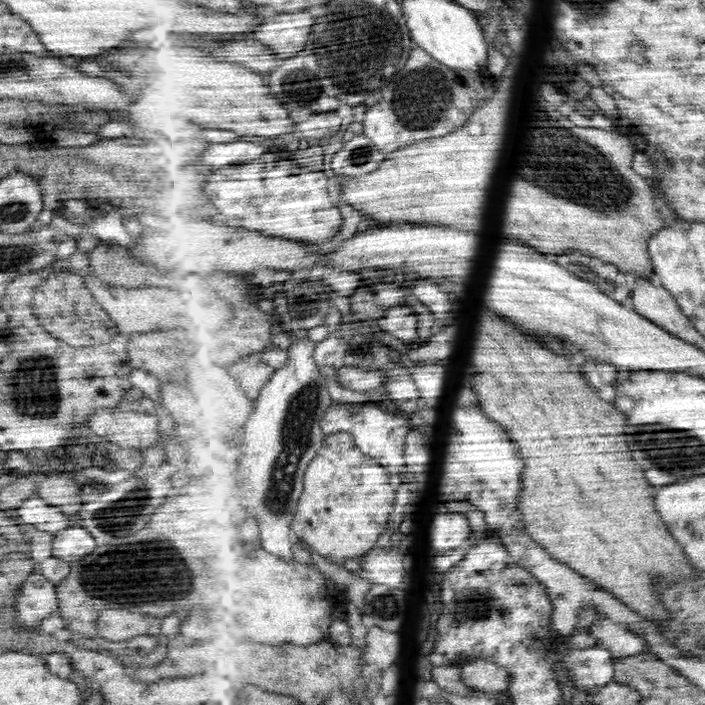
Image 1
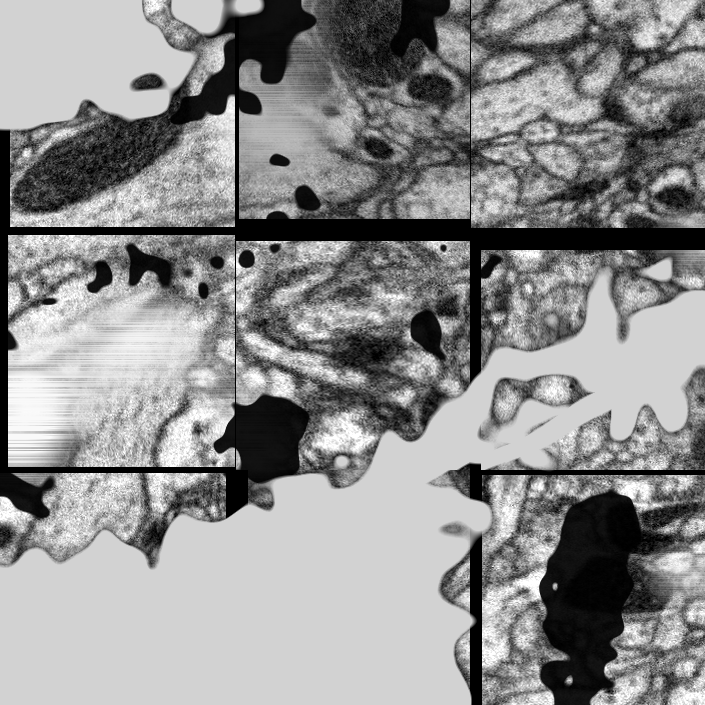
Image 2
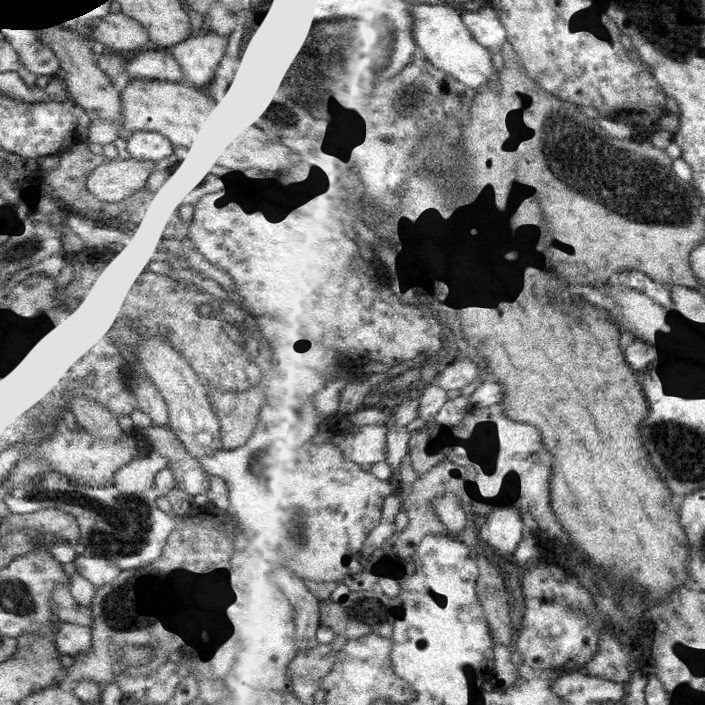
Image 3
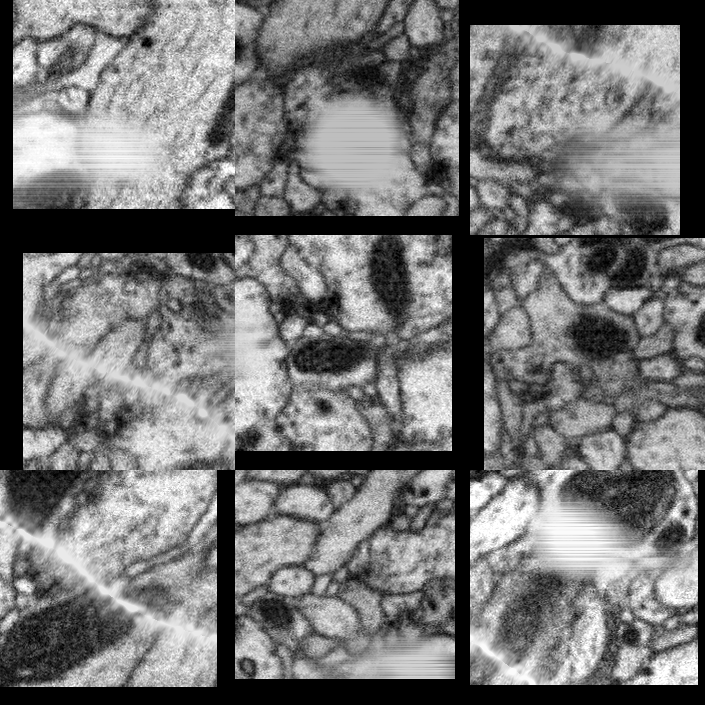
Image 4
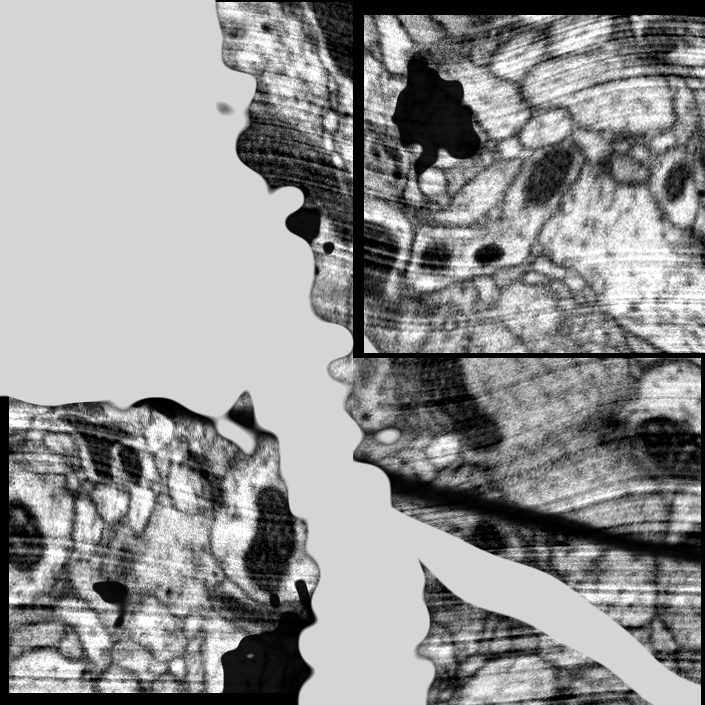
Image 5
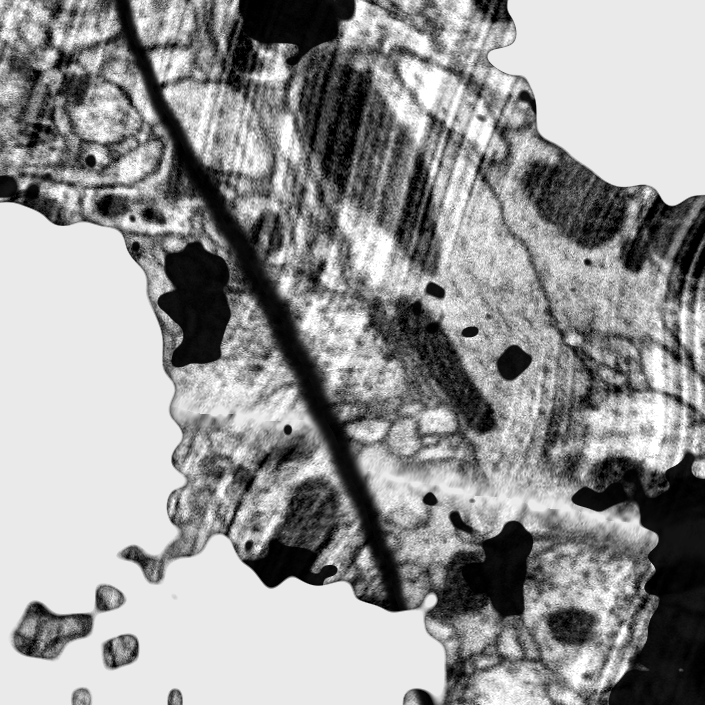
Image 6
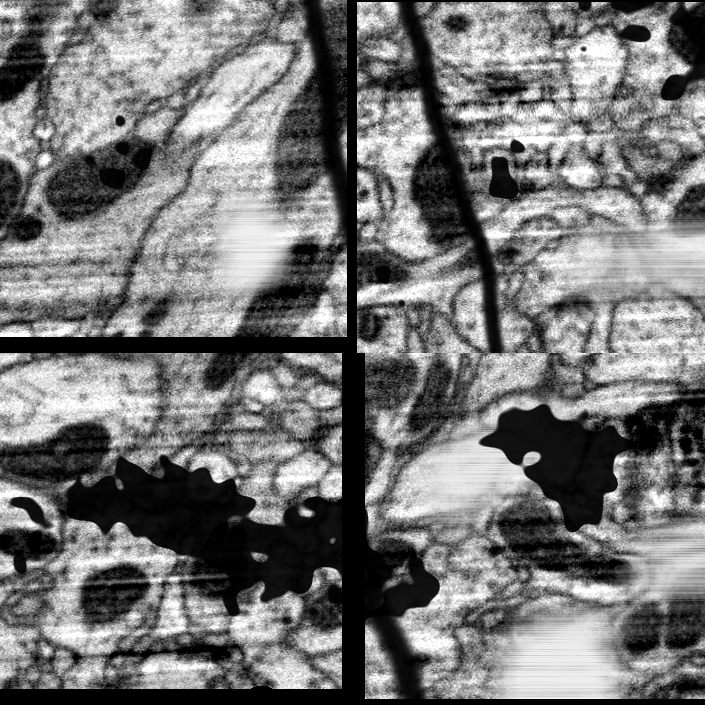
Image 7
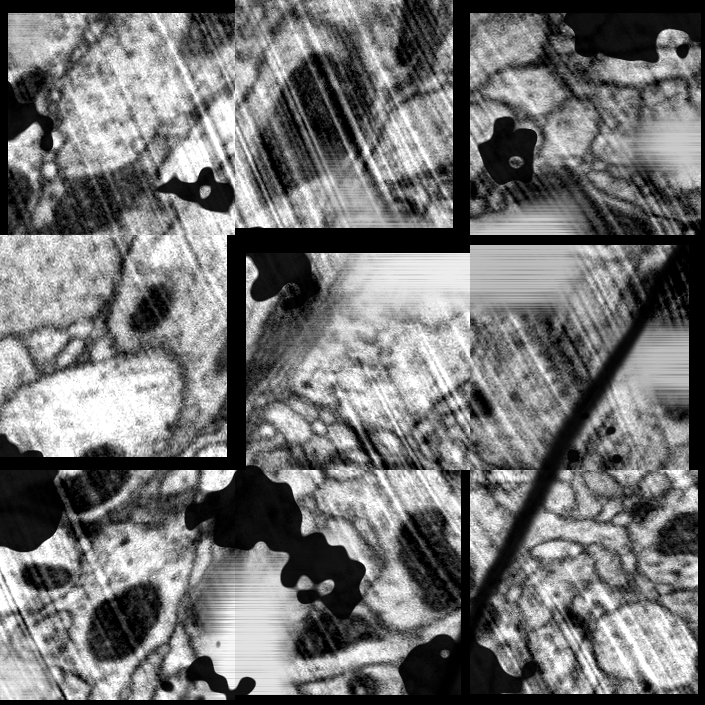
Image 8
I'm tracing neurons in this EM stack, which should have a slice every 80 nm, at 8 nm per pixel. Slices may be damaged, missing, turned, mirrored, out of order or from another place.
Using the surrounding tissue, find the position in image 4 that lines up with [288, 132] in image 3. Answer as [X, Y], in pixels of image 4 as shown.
[668, 559]

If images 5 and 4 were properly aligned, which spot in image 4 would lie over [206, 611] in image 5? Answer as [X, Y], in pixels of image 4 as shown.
[502, 373]

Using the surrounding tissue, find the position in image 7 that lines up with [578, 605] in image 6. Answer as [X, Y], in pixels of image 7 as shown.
[114, 569]

